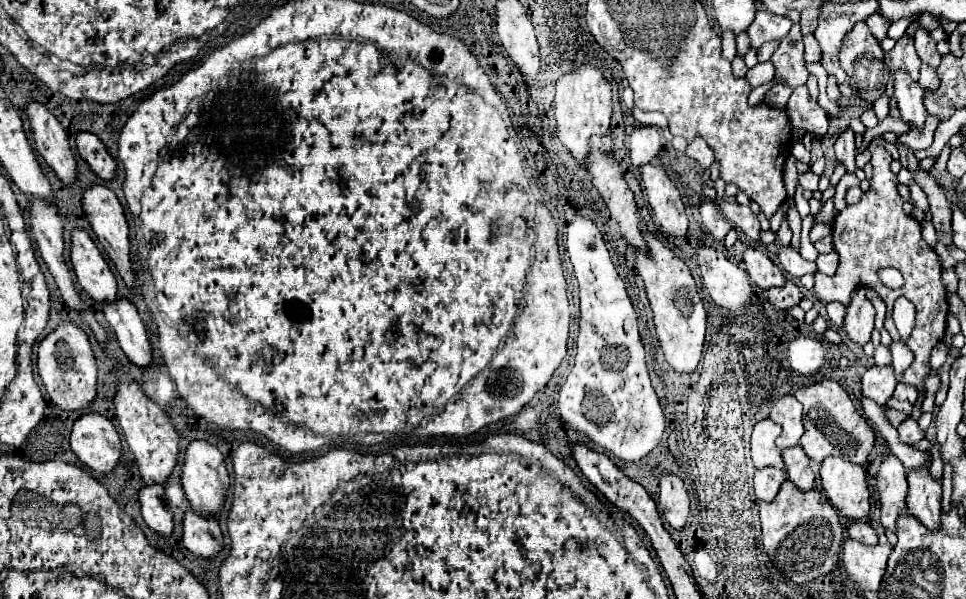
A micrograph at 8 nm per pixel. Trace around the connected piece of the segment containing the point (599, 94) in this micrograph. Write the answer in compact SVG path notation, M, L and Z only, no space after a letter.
M583 63L581 67L563 73L555 85L555 119L557 119L557 135L563 145L573 153L577 161L585 161L587 157L587 139L591 135L605 135L609 131L611 119L611 83L603 77L603 73L591 63Z

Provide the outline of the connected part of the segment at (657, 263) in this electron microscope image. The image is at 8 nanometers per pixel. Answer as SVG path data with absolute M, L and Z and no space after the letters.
M647 233L649 255L637 255L637 273L645 281L647 297L653 309L653 321L659 345L667 363L679 373L693 373L701 359L701 349L705 341L705 307L697 293L695 279L689 267L665 245L661 245L651 233Z

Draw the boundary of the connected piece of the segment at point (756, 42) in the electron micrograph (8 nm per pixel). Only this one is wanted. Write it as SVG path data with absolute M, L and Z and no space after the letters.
M759 11L755 21L747 29L747 35L751 39L751 49L757 51L767 41L781 41L789 33L791 25L793 23L785 15L773 15L769 11Z

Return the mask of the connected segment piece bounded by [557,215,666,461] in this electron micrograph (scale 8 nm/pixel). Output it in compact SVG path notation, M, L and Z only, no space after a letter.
M581 215L567 227L567 253L579 281L580 321L575 367L559 391L559 415L573 431L587 435L595 445L607 449L615 457L623 461L639 461L661 441L666 420L645 367L645 349L637 331L637 315L625 283L603 243L603 235L589 217Z

